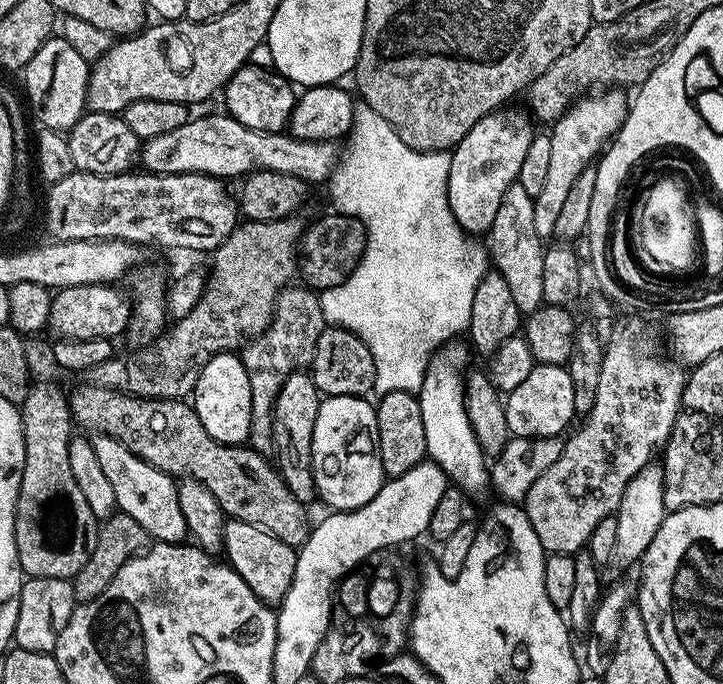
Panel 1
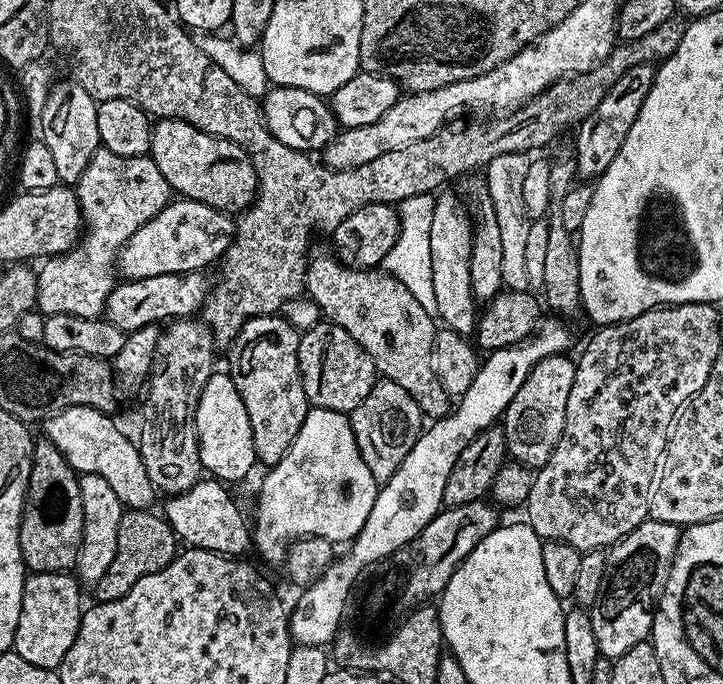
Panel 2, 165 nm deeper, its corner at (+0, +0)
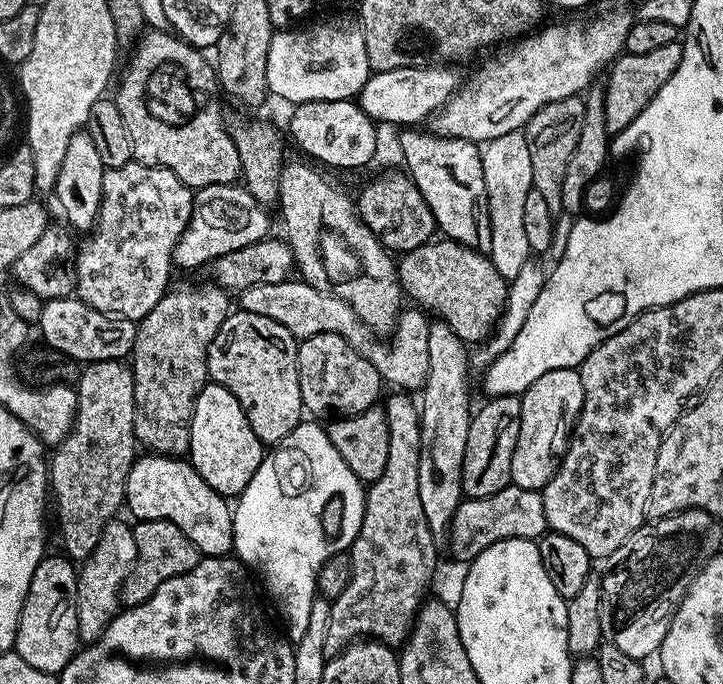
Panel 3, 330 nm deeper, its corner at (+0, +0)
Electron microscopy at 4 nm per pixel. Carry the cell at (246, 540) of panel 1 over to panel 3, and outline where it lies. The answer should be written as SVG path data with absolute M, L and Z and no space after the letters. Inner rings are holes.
M140 454L124 484L124 504L141 520L169 520L194 542L201 557L227 556L233 551L232 508L206 482L187 459L175 456Z

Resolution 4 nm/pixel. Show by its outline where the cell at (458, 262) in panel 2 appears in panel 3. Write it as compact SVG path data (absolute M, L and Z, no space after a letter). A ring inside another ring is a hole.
M436 318L429 326L429 374L419 397L420 457L418 458L418 498L422 498L422 512L432 535L449 535L452 519L462 505L464 483L462 462L466 454L468 431L474 412L468 394L468 368L470 348L450 330L442 319Z

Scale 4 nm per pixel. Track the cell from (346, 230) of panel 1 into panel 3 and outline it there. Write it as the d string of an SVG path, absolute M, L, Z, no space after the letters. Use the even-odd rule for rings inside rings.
M407 171L384 172L376 176L360 192L360 197L355 197L354 203L362 222L380 240L383 248L389 253L403 254L414 250L418 246L429 243L437 235L436 219L426 206L426 198L418 190L418 186Z

